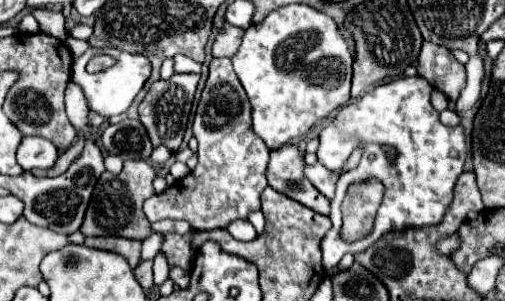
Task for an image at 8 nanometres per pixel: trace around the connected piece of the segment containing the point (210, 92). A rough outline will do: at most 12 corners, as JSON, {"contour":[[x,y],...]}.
{"contour":[[231,59],[211,61],[197,167],[151,223],[223,229],[259,209],[269,149]]}

